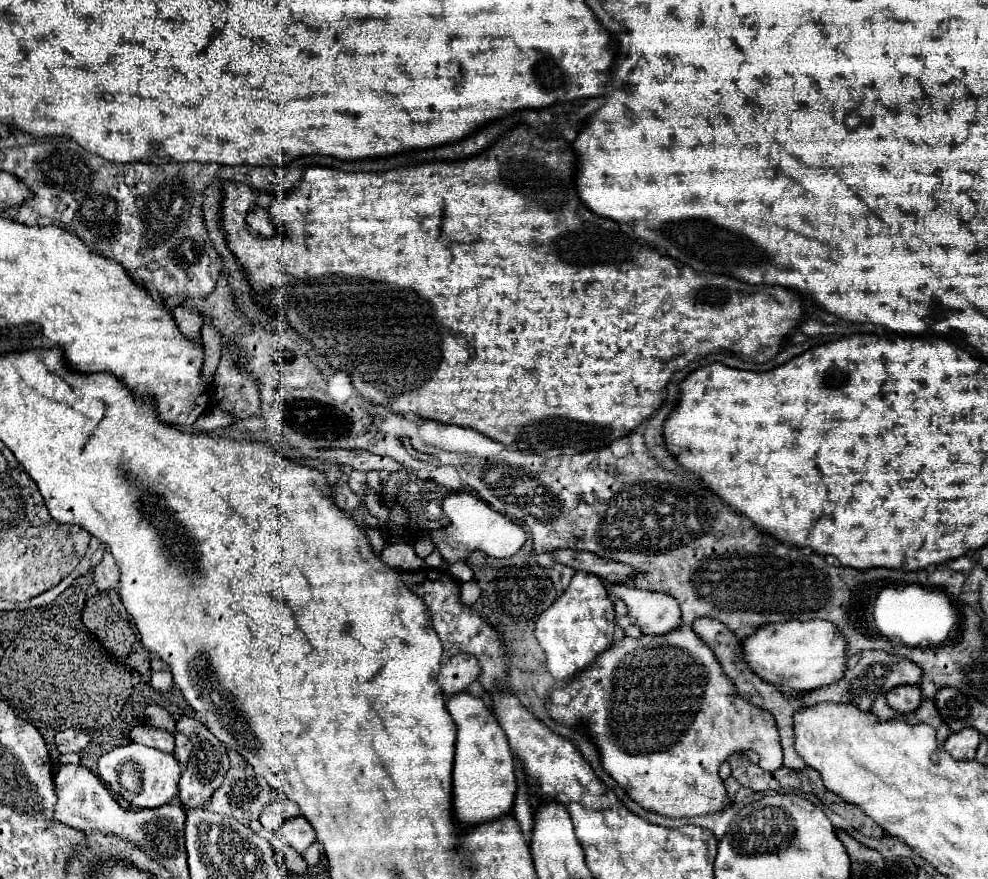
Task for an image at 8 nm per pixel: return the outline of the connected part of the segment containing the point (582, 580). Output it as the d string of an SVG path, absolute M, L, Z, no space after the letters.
M574 573L568 589L538 617L536 639L546 653L548 671L556 681L574 677L614 641L614 605L604 583L592 573Z

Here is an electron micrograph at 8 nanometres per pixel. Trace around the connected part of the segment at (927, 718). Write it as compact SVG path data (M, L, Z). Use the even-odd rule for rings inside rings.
M926 699L926 701L922 701L922 705L920 705L914 713L904 715L904 719L906 719L908 723L912 723L912 725L916 725L916 723L932 725L932 727L938 731L938 743L940 743L940 745L942 745L944 739L950 735L948 725L942 723L942 717L940 717L940 713L938 713L938 709L936 709L934 699Z

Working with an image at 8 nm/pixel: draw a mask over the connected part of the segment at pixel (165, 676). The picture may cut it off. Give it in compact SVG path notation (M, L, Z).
M158 671L158 673L154 673L152 679L150 679L150 685L152 685L156 691L160 691L160 693L168 691L168 689L172 687L172 673L168 673L168 671Z

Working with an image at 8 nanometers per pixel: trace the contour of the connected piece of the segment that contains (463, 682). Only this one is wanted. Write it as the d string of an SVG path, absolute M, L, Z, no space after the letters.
M454 655L450 657L442 669L440 669L440 677L438 683L444 689L444 693L450 697L454 693L464 691L472 681L476 681L480 675L480 663L474 655Z

